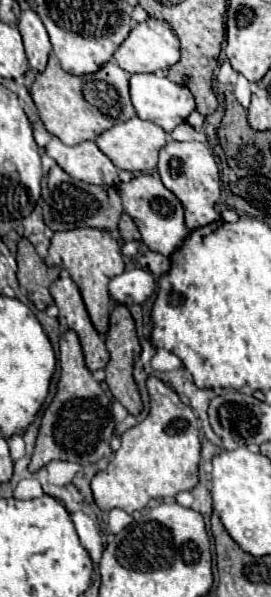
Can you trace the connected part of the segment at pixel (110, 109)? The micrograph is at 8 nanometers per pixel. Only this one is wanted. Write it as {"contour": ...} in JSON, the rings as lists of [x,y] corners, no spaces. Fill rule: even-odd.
{"contour":[[[50,54],[46,70],[34,80],[30,94],[46,130],[60,138],[66,146],[74,146],[84,140],[96,140],[104,130],[116,126],[118,122],[126,122],[136,114],[128,94],[128,80],[130,74],[122,70],[116,60],[108,60],[98,72],[80,78],[64,72],[58,58]],[[84,96],[92,96],[92,102]]]}

